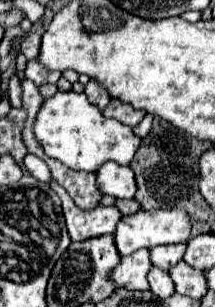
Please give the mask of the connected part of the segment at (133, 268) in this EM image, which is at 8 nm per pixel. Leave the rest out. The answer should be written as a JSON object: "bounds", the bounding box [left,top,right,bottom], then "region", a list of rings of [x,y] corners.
{"bounds":[109,249,151,291],"region":[[[137,249],[121,259],[121,263],[109,273],[109,279],[115,283],[115,289],[123,287],[129,291],[145,291],[149,289],[147,269],[151,269],[149,249]]]}

